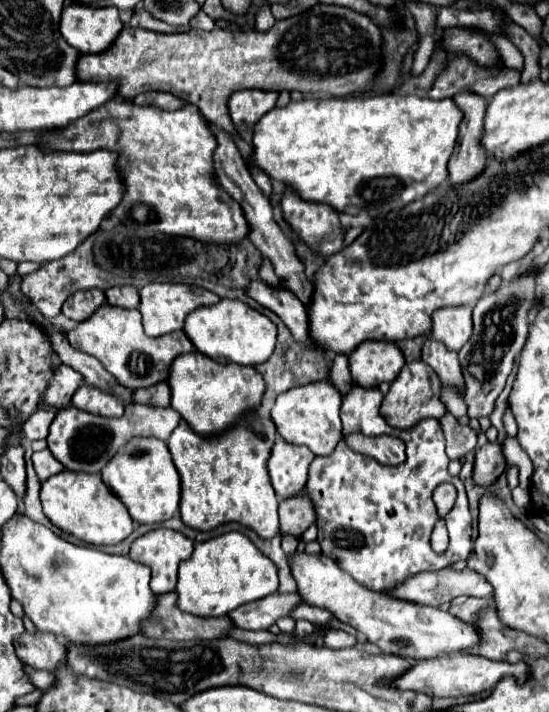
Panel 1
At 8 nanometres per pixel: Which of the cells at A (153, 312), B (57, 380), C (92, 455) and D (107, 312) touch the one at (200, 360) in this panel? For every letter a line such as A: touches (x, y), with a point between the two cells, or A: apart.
A: apart
B: apart
C: touches (177, 411)
D: touches (174, 359)

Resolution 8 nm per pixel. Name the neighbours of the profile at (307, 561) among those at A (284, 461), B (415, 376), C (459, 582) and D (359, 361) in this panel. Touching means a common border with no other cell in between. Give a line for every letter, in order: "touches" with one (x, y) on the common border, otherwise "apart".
A: apart
B: apart
C: touches (411, 600)
D: apart

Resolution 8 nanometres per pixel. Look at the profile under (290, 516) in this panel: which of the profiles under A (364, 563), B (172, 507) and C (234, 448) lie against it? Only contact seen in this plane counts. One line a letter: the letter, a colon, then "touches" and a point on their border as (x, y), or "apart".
A: touches (312, 504)
B: apart
C: touches (278, 516)

